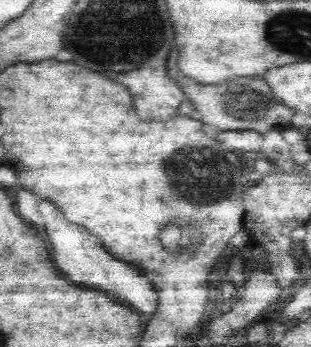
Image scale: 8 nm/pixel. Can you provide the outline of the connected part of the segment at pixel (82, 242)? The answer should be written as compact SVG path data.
M44 202L40 206L40 210L42 210L44 222L46 222L49 240L52 240L52 258L54 258L54 264L56 264L60 276L64 276L66 280L72 280L72 282L80 282L84 286L100 288L106 292L116 292L116 296L120 296L120 300L128 300L128 304L132 304L132 308L136 308L136 312L142 314L144 324L154 318L154 314L158 312L160 296L158 296L154 282L144 274L144 270L140 270L138 264L114 260L90 232L84 232L80 226L66 222L64 216L60 216L60 210L54 208L50 202Z

